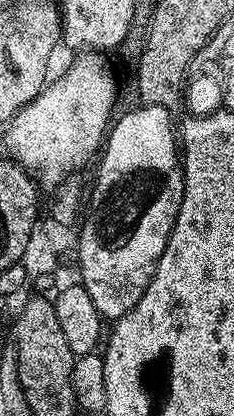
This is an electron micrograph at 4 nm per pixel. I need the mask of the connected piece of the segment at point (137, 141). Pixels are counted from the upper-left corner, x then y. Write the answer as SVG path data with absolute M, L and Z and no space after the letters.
M145 104L127 110L130 111L119 122L117 119L109 127L101 151L102 163L98 166L94 191L90 194L90 207L87 210L85 207L82 230L80 226L76 241L78 270L82 273L80 285L86 289L88 296L92 296L96 312L106 320L120 319L136 308L140 296L148 288L150 277L156 272L184 196L180 146L176 141L175 123L174 126L170 123L172 114L159 106Z

